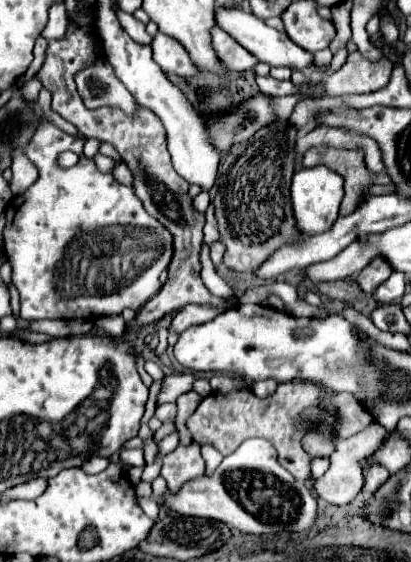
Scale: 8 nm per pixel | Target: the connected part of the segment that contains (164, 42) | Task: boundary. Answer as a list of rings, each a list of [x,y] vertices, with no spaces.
[[[157,32],[153,36],[153,60],[169,74],[177,74],[177,76],[195,76],[199,72],[199,68],[193,64],[193,60],[189,58],[187,50],[171,36],[165,36],[163,32]]]

